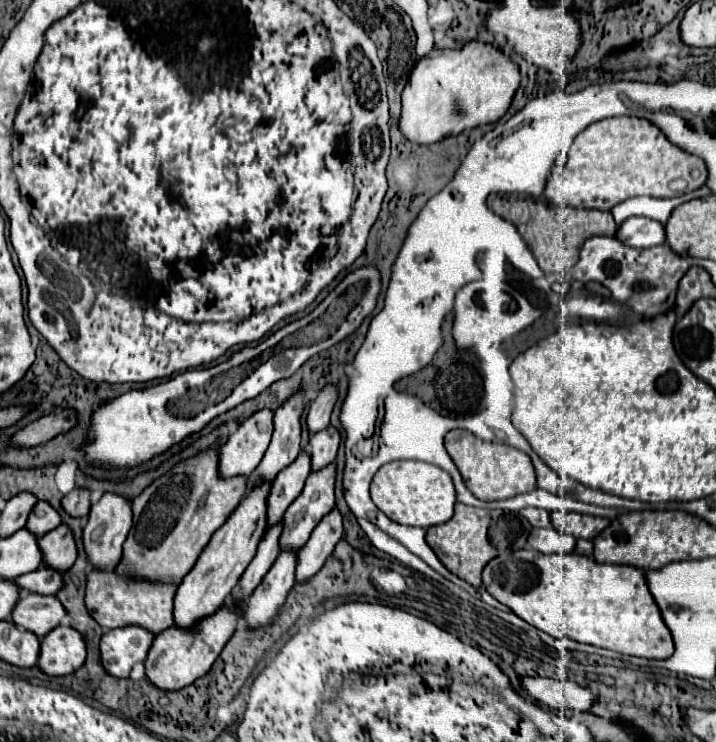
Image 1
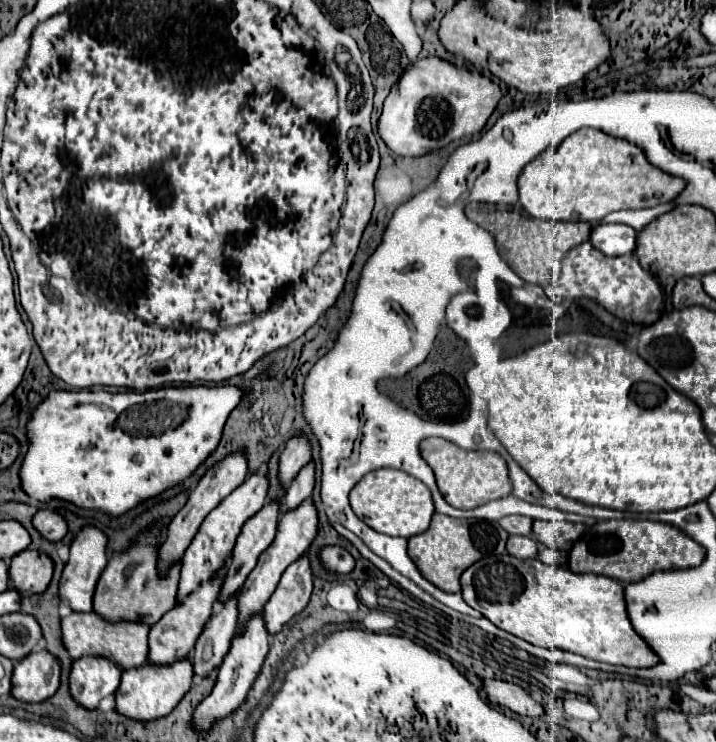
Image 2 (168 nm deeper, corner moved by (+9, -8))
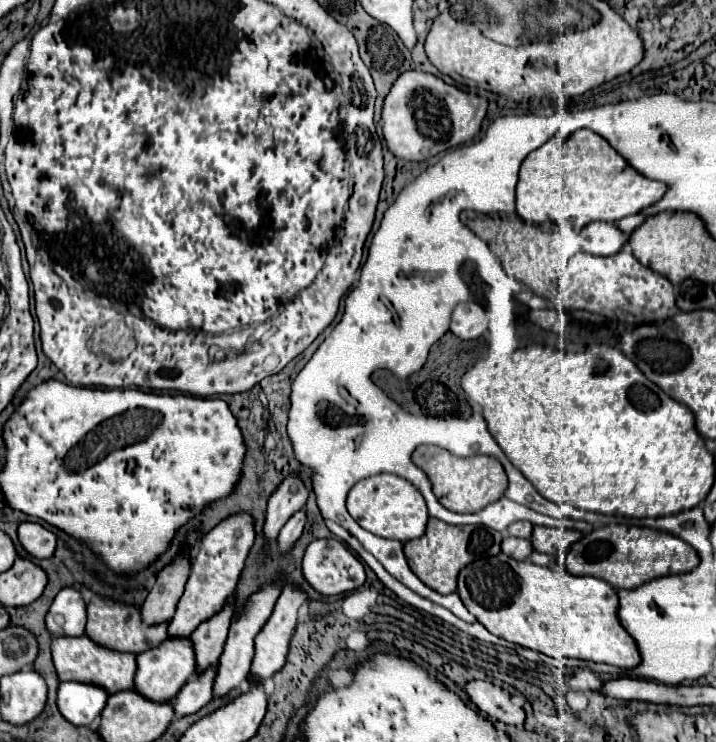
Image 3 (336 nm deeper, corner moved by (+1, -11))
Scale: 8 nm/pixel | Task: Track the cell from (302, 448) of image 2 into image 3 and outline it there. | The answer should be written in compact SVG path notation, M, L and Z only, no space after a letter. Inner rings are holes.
M289 474L277 490L269 498L267 508L267 520L265 520L265 536L269 540L275 540L283 524L293 516L297 510L305 506L309 498L309 490L305 482L299 478L299 474Z

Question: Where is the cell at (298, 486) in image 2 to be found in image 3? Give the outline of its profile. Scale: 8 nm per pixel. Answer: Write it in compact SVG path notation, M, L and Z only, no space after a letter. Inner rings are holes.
M301 508L297 514L293 514L293 518L287 520L287 524L279 532L277 542L279 542L281 552L285 552L285 550L289 550L293 546L293 542L301 536L305 524L307 524L307 514L305 514L305 508Z

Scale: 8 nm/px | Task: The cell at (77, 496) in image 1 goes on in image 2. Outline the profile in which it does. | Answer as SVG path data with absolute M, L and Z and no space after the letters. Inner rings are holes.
M43 509L43 511L37 511L33 515L33 527L41 533L43 539L47 541L61 541L67 533L67 523L65 519L55 513L55 511L49 511L49 509Z

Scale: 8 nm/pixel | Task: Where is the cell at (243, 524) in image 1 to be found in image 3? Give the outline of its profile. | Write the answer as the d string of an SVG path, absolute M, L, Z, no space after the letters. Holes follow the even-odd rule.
M169 636L159 646L143 652L137 656L137 680L135 688L143 696L149 696L151 700L173 700L185 680L191 680L195 676L195 648L189 636Z

